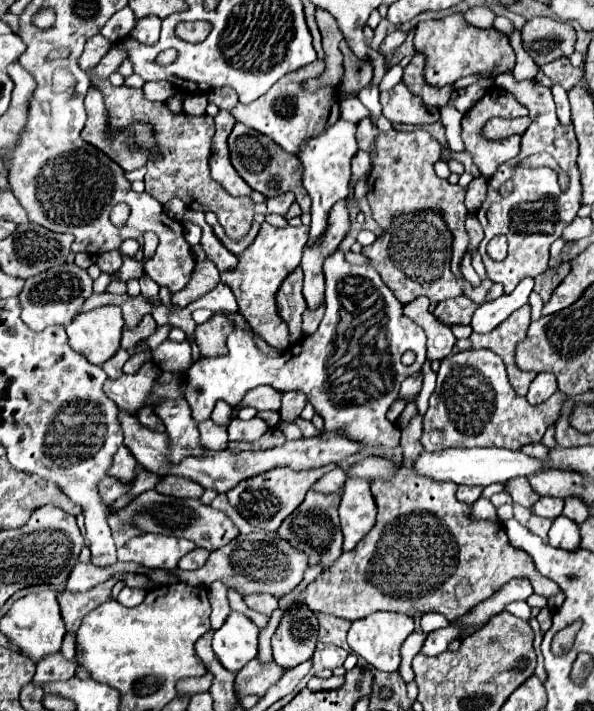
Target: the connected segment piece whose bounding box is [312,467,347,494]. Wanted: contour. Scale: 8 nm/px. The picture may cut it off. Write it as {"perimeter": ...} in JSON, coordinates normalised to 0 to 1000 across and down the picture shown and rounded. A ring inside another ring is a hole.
{"perimeter":[[[567,657],[539,672],[525,686],[539,693],[557,695],[567,692],[579,682],[582,674],[579,662]]]}

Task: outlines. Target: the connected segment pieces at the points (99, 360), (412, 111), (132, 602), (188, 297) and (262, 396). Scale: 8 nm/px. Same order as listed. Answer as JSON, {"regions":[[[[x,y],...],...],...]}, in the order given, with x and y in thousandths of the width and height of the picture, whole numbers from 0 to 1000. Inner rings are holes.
{"regions":[[[[172,430],[131,442],[111,459],[111,470],[121,492],[148,504],[148,509],[172,515],[202,489],[205,459],[205,436],[199,430]]],[[[670,115],[660,127],[640,129],[643,160],[657,172],[677,174],[731,174],[741,166],[741,158],[721,152],[707,135],[697,135],[684,118]]],[[[209,827],[202,835],[199,835],[199,847],[205,850],[205,852],[212,852],[212,855],[226,855],[226,852],[232,852],[239,844],[242,844],[242,838],[246,838],[246,833],[242,830],[236,830],[236,827]]],[[[357,367],[330,368],[313,405],[290,416],[290,428],[306,433],[306,430],[313,430],[313,428],[327,425],[330,419],[337,419],[337,416],[354,411],[369,397],[370,383]]],[[[434,543],[411,557],[391,582],[397,582],[407,571],[428,571],[431,577],[471,577],[471,554],[455,543]]]]}

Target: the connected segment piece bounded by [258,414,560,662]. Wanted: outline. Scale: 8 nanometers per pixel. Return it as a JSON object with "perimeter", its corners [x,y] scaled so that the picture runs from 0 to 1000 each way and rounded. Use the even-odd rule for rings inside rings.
{"perimeter":[[[697,585],[687,599],[675,603],[673,624],[678,630],[675,658],[660,672],[660,678],[626,678],[626,695],[636,709],[636,726],[626,745],[603,762],[603,768],[593,776],[576,776],[576,782],[545,802],[529,819],[515,824],[508,835],[502,835],[492,847],[458,861],[458,869],[451,872],[451,880],[438,886],[438,914],[434,928],[438,931],[458,931],[458,911],[455,897],[465,889],[465,880],[471,878],[471,869],[478,866],[478,858],[488,858],[492,852],[515,850],[525,861],[545,861],[562,864],[572,869],[582,869],[589,875],[606,872],[613,866],[623,866],[640,858],[653,861],[673,861],[684,866],[717,864],[717,861],[737,861],[747,864],[754,875],[771,872],[774,866],[788,864],[795,852],[815,847],[815,841],[825,841],[828,833],[835,833],[842,824],[859,819],[869,810],[889,813],[902,830],[902,835],[912,838],[933,838],[943,833],[939,821],[916,813],[902,796],[899,788],[865,768],[859,768],[848,737],[828,734],[828,731],[808,731],[798,734],[788,729],[791,712],[768,703],[768,684],[761,678],[727,678],[724,672],[714,672],[700,667],[697,651],[712,633],[707,623],[710,612],[710,585]]]}

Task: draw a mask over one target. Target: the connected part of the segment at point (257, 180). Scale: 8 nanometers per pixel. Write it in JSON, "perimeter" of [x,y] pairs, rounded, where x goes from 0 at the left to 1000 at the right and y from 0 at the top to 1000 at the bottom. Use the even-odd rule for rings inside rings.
{"perimeter":[[[397,174],[387,194],[384,194],[384,205],[387,205],[387,225],[391,233],[397,236],[397,242],[404,245],[404,250],[411,256],[418,256],[418,262],[424,262],[424,267],[438,270],[448,278],[461,278],[468,273],[478,270],[495,270],[498,273],[498,284],[507,290],[508,298],[522,298],[524,280],[519,270],[512,267],[505,250],[508,250],[508,231],[495,217],[485,217],[481,211],[475,211],[465,200],[458,200],[451,191],[414,180],[411,174]]]}

